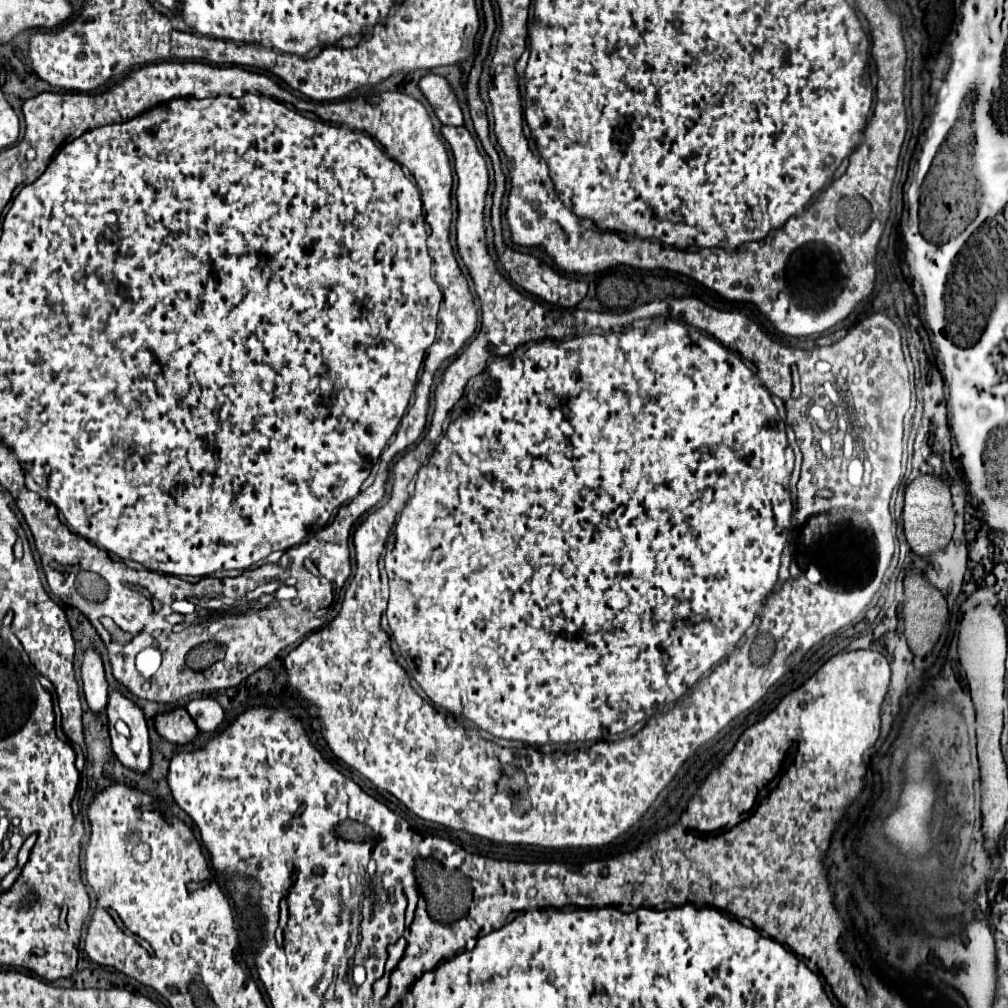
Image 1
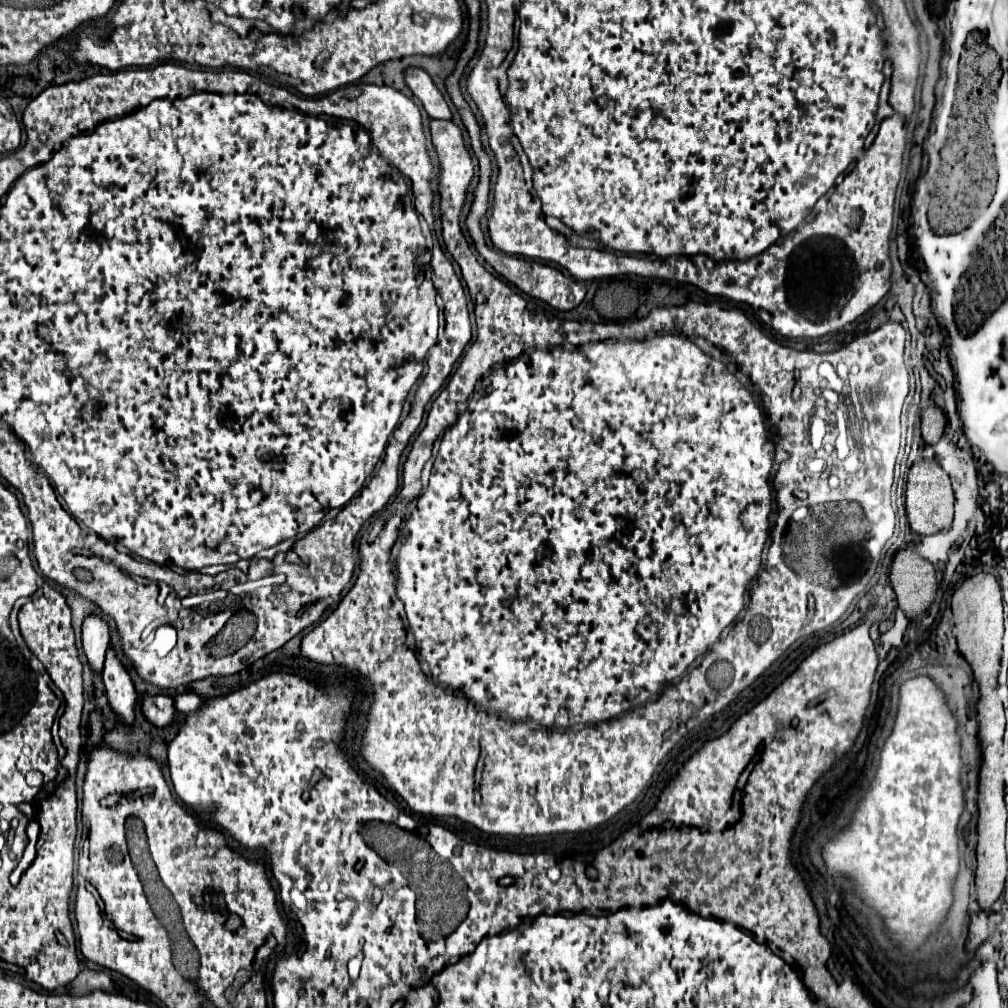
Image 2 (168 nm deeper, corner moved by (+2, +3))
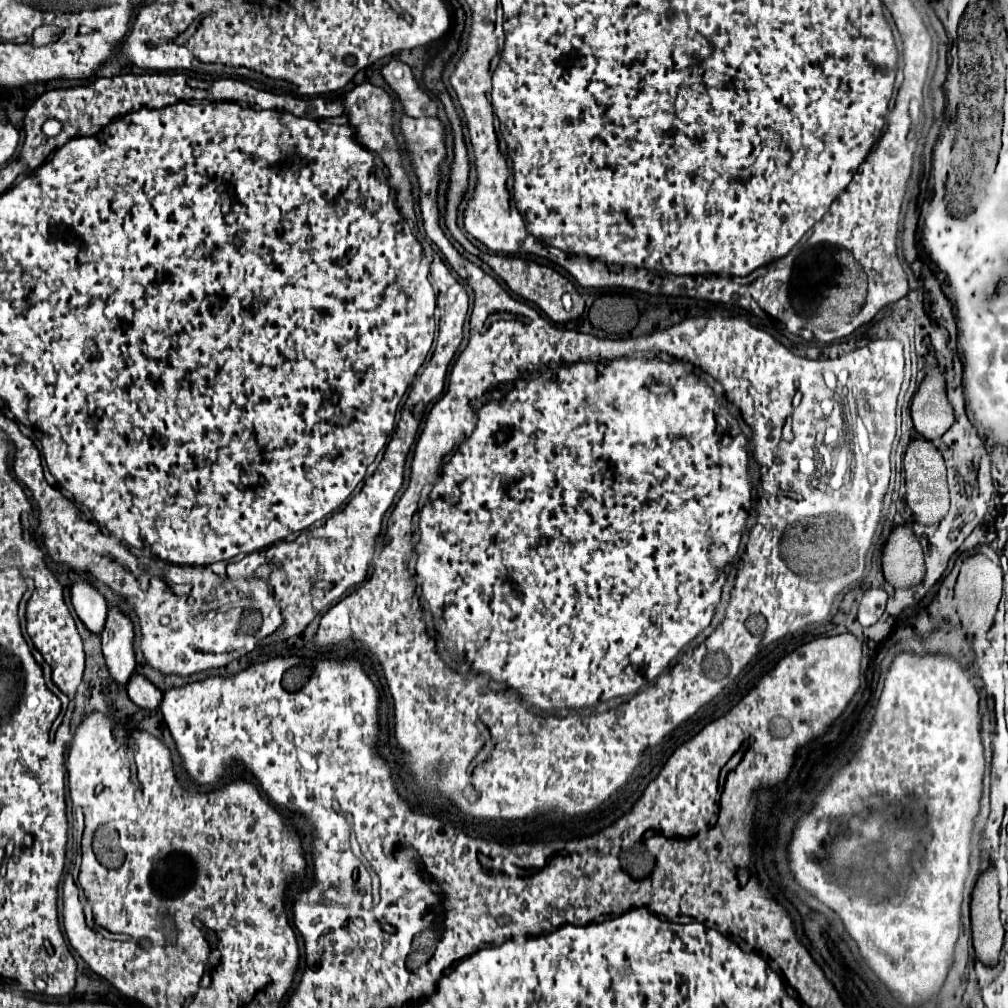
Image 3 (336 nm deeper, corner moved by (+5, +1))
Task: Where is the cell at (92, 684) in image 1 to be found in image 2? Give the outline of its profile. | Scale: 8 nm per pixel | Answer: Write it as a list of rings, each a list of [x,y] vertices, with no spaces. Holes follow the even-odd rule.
[[[89,615],[83,621],[83,653],[89,661],[91,671],[97,673],[97,675],[103,669],[107,647],[109,647],[109,627],[107,627],[107,623],[97,615]]]

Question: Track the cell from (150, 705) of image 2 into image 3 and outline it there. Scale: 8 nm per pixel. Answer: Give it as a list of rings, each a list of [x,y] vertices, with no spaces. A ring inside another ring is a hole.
[[[140,673],[132,675],[132,679],[126,685],[126,691],[138,707],[144,707],[150,711],[156,709],[160,705],[160,699],[162,699],[162,691]]]

